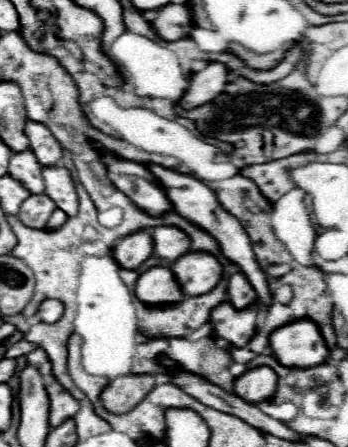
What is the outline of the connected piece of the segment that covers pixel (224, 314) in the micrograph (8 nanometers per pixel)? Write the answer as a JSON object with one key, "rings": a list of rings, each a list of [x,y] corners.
{"rings":[[[223,303],[219,305],[219,309],[213,309],[211,313],[213,337],[223,337],[235,347],[245,347],[249,339],[255,335],[255,319],[255,305],[249,305],[247,309],[243,309],[243,313],[235,313],[231,305]]]}

